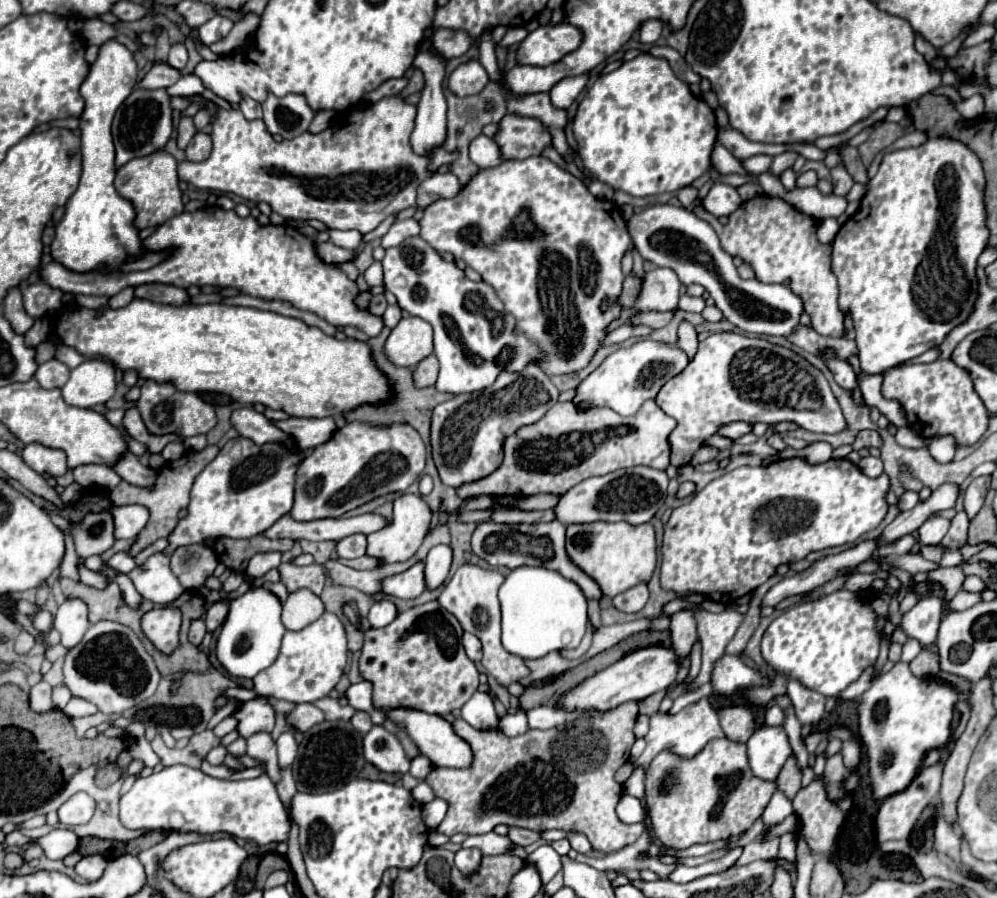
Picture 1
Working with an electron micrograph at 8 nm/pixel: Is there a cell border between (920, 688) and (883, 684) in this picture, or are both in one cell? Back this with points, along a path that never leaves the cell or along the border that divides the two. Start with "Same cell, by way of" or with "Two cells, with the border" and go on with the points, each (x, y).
Same cell, by way of (901, 690)

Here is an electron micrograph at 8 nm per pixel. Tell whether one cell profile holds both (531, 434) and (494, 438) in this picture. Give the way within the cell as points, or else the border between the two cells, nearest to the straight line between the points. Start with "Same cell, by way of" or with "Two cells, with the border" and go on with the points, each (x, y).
Two cells, with the border (464, 484), (487, 477), (490, 473), (496, 471), (505, 457), (504, 441), (510, 435), (516, 433), (518, 429), (540, 421), (559, 402)

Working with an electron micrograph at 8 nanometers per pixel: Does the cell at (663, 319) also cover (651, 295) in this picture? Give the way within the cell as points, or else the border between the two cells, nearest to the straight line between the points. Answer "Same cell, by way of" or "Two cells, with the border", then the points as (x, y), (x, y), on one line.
Two cells, with the border (629, 320), (632, 316), (635, 316), (639, 313), (648, 313), (648, 311), (674, 312)

